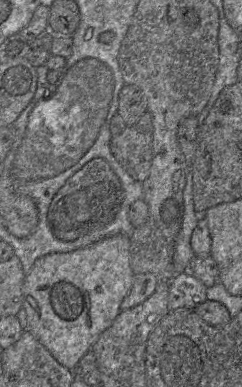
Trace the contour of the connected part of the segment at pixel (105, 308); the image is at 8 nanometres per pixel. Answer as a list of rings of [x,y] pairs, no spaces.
[[[116,234],[90,246],[67,253],[50,253],[38,258],[26,275],[23,285],[23,308],[27,330],[64,367],[73,371],[100,335],[120,313],[120,305],[128,294],[134,273],[130,266],[130,236]]]

